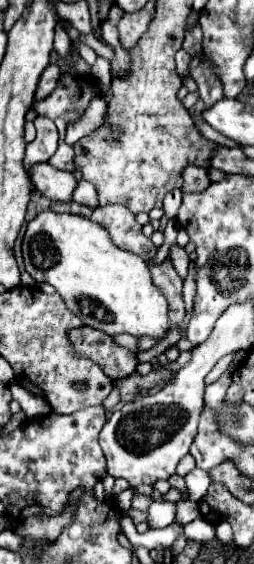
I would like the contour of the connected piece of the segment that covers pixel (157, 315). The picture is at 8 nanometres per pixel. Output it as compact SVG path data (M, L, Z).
M46 209L28 223L22 255L24 267L32 279L50 283L60 293L66 307L76 313L84 325L108 335L130 333L134 337L148 335L162 339L164 333L168 333L168 303L152 285L146 261L116 247L100 223L82 215L66 215Z

